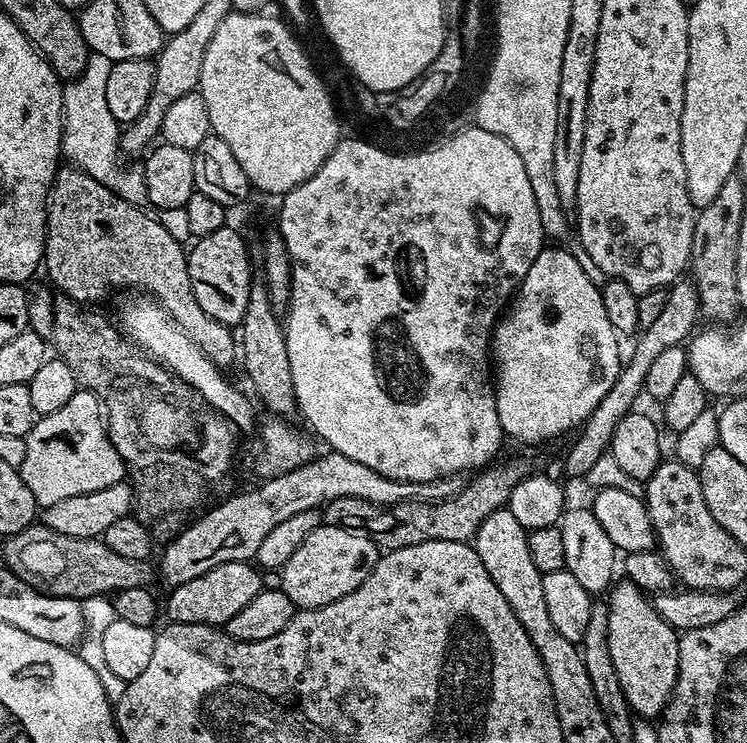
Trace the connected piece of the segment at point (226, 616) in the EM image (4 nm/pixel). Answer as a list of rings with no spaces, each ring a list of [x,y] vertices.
[[[249,561],[222,562],[222,566],[214,566],[214,570],[206,570],[206,574],[198,574],[198,578],[190,578],[190,582],[182,582],[167,593],[167,619],[174,624],[227,626],[230,618],[234,618],[238,610],[244,609],[260,593],[261,577]]]

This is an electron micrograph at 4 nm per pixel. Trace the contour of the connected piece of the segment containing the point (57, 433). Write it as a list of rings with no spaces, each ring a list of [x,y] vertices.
[[[77,390],[74,398],[62,406],[62,410],[54,410],[54,414],[39,417],[36,425],[24,437],[26,458],[19,468],[22,482],[26,482],[30,494],[34,494],[37,505],[41,509],[54,506],[54,502],[63,502],[66,498],[74,498],[78,494],[90,494],[98,490],[106,490],[106,486],[114,486],[125,479],[126,469],[118,450],[108,437],[106,417],[102,411],[100,400],[93,392]]]

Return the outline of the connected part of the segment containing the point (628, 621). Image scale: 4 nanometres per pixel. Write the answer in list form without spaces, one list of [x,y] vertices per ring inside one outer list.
[[[624,578],[613,583],[607,593],[609,608],[609,652],[617,671],[618,682],[632,712],[640,718],[656,718],[672,699],[678,678],[680,636],[658,614],[649,593]]]

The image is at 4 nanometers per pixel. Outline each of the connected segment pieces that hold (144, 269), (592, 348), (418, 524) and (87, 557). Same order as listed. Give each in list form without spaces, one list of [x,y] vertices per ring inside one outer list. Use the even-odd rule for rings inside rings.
[[[61,166],[56,170],[56,177],[52,183],[50,199],[48,201],[48,233],[44,239],[44,259],[42,261],[43,271],[48,271],[48,276],[52,279],[51,287],[57,293],[63,294],[76,300],[85,306],[99,305],[99,300],[107,294],[111,288],[132,288],[128,290],[139,290],[141,293],[147,294],[161,304],[164,309],[172,315],[177,323],[181,325],[190,334],[190,338],[202,350],[202,354],[206,354],[206,358],[210,358],[213,363],[219,366],[226,366],[232,359],[234,361],[238,356],[238,340],[234,335],[233,329],[227,324],[218,322],[214,318],[210,318],[210,314],[206,314],[206,310],[202,310],[202,306],[198,306],[198,302],[194,298],[194,290],[190,286],[190,270],[188,269],[188,254],[185,245],[174,238],[174,234],[170,234],[170,230],[166,230],[166,226],[162,226],[162,222],[158,222],[155,215],[151,211],[136,208],[130,202],[126,202],[118,194],[114,194],[106,186],[102,186],[102,182],[94,182],[94,178],[90,178],[90,174],[86,174],[75,166]]]
[[[546,246],[534,258],[534,266],[526,270],[526,278],[516,289],[516,295],[511,301],[510,307],[501,315],[490,341],[490,360],[494,365],[494,387],[496,390],[496,405],[498,406],[498,422],[502,426],[505,437],[509,441],[521,440],[524,444],[540,444],[543,440],[552,440],[555,436],[564,436],[568,431],[579,429],[590,418],[592,411],[606,398],[606,390],[614,386],[622,367],[622,355],[620,356],[620,344],[616,341],[617,329],[610,326],[610,318],[606,318],[606,306],[602,306],[601,285],[590,282],[586,270],[578,266],[578,258],[564,246]]]
[[[524,456],[518,457],[517,460],[508,460],[505,464],[500,463],[495,463],[493,466],[477,471],[469,479],[473,480],[469,484],[467,481],[458,494],[454,494],[445,500],[439,500],[438,502],[411,500],[401,504],[386,505],[371,504],[358,498],[334,498],[329,504],[324,505],[322,520],[325,524],[348,528],[352,532],[363,530],[376,543],[376,547],[381,550],[391,550],[402,546],[418,546],[418,542],[468,542],[475,537],[478,526],[482,526],[482,522],[486,522],[486,518],[490,514],[494,514],[494,510],[507,505],[514,486],[518,486],[518,482],[522,482],[527,476],[531,476],[537,471],[535,462],[527,460]]]
[[[42,522],[7,537],[3,544],[5,566],[34,589],[54,597],[83,600],[122,589],[149,588],[158,578],[157,567],[149,559],[125,558],[106,546],[103,539],[73,538],[50,530]]]

